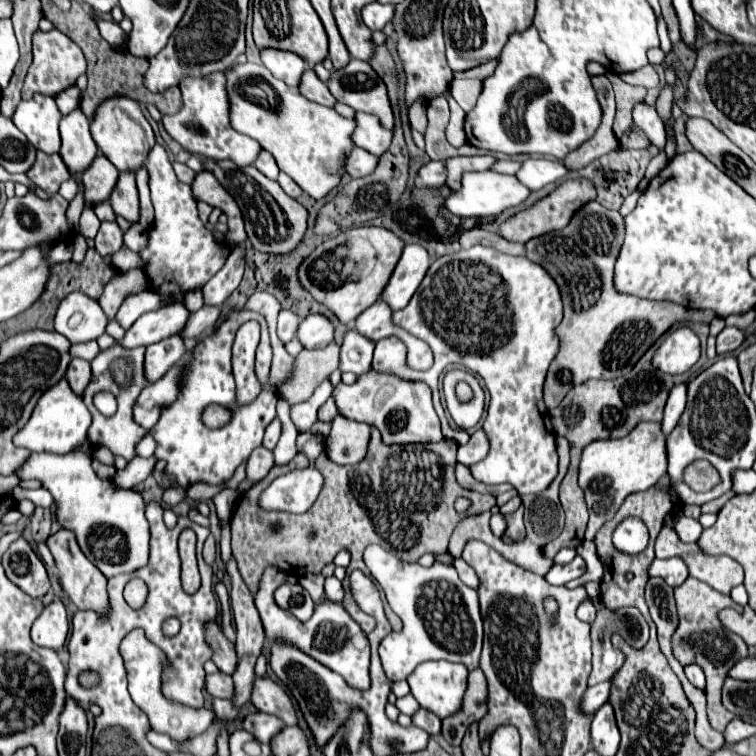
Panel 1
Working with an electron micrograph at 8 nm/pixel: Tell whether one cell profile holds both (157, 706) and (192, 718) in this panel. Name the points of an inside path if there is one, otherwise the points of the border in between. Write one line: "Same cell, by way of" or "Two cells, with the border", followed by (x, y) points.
Same cell, by way of (175, 712)

